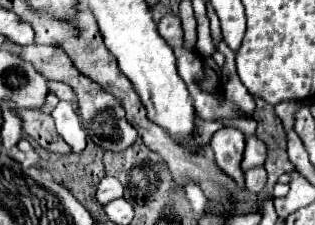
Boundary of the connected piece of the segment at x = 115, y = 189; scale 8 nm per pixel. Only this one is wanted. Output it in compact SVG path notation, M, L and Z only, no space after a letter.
M103 177L103 179L99 181L99 185L97 185L95 197L97 197L97 203L105 205L105 203L109 203L109 201L113 201L113 199L123 197L123 187L121 187L121 183L119 183L117 179Z

